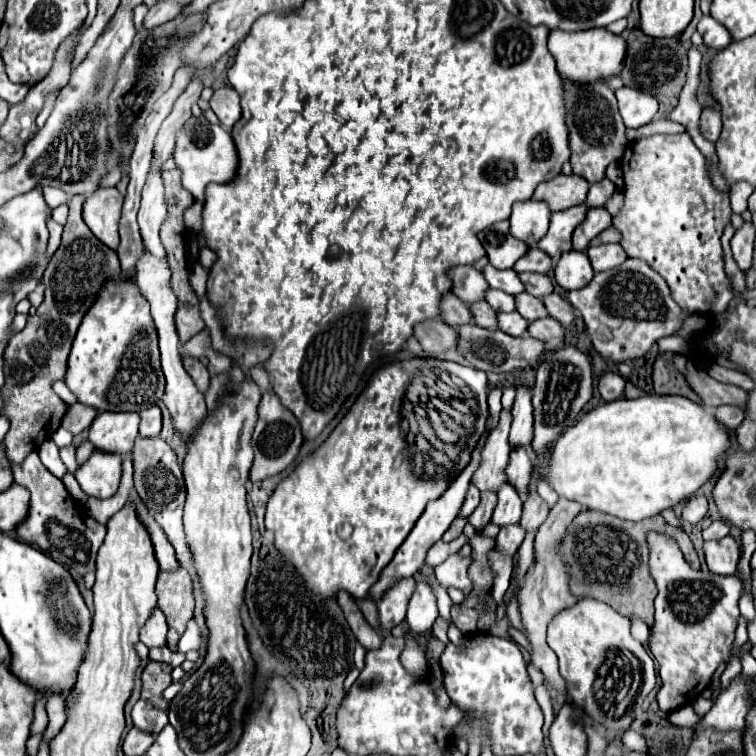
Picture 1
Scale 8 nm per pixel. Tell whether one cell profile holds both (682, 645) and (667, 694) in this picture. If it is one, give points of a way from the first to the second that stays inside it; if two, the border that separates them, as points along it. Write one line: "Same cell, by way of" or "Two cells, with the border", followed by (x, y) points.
Same cell, by way of (668, 665)

